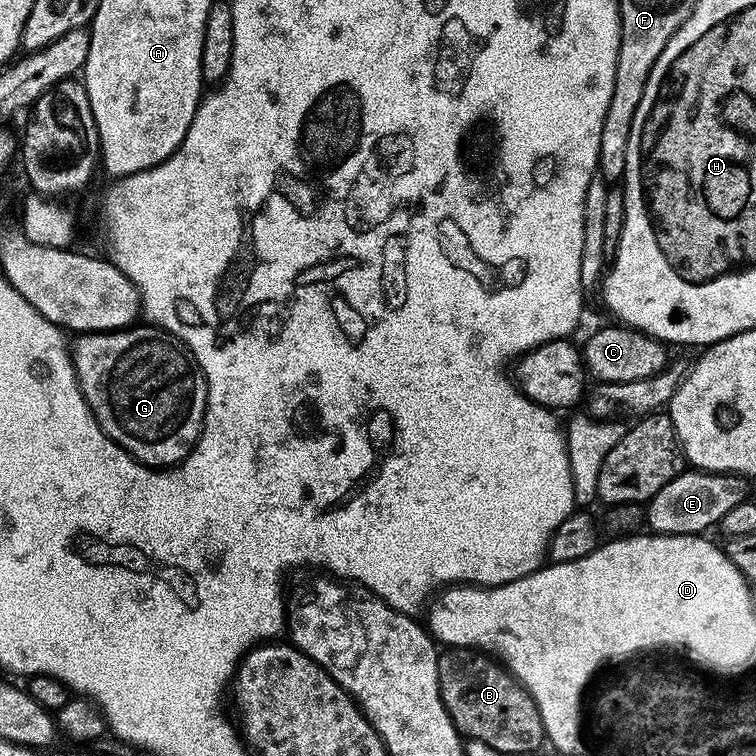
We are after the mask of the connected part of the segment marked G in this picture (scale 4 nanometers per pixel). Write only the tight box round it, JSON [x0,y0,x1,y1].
[70,326,208,470]

